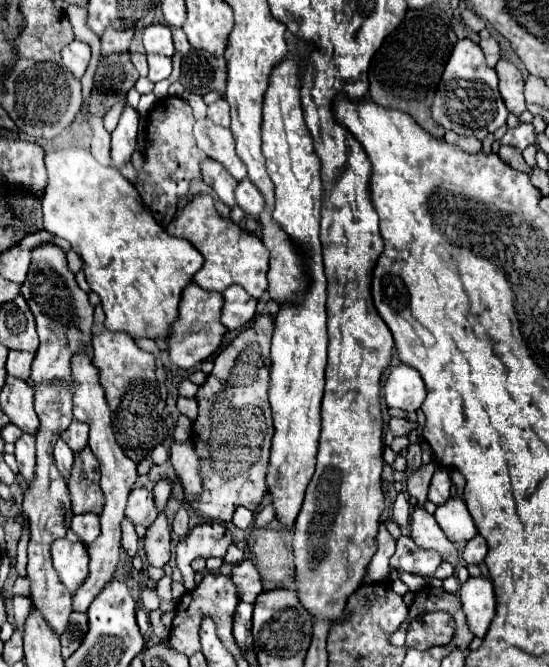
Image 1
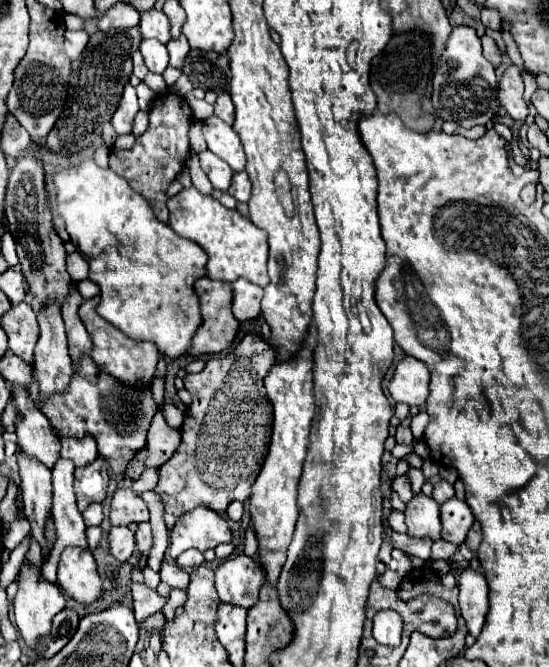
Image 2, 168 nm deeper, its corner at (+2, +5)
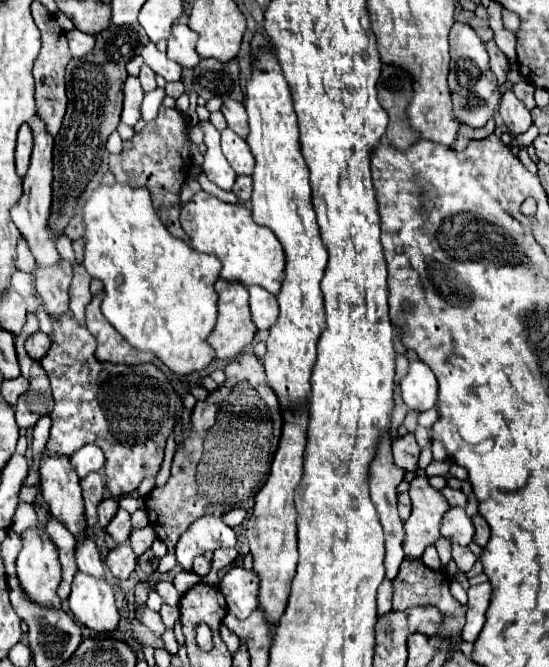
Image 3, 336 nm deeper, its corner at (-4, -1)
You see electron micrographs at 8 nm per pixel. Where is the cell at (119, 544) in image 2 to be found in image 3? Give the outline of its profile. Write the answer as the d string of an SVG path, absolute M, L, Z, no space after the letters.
M128 542L118 544L116 550L108 552L106 566L110 568L112 576L116 576L120 580L126 580L134 572L134 568L136 568L136 554L132 552L130 544Z

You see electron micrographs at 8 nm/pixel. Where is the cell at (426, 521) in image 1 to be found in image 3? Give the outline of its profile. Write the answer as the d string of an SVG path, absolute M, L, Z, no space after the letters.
M416 476L410 482L412 514L406 520L406 556L420 558L424 548L440 538L440 520L450 508L446 498L428 484L426 476Z

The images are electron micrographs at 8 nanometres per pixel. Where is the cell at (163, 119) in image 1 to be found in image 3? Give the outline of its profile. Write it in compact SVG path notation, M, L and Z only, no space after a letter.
M160 108L158 118L148 122L142 132L138 132L130 142L124 142L124 150L120 154L110 156L110 172L116 182L128 184L132 188L148 188L154 210L168 228L170 234L188 242L188 234L180 226L180 190L188 178L190 170L190 150L188 150L188 124L176 108Z

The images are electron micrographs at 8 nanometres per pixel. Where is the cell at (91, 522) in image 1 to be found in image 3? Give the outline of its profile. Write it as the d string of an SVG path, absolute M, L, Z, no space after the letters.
M116 498L102 500L100 506L98 506L98 516L100 516L100 522L98 524L100 526L108 526L108 522L114 518L116 510L118 510L118 500Z

